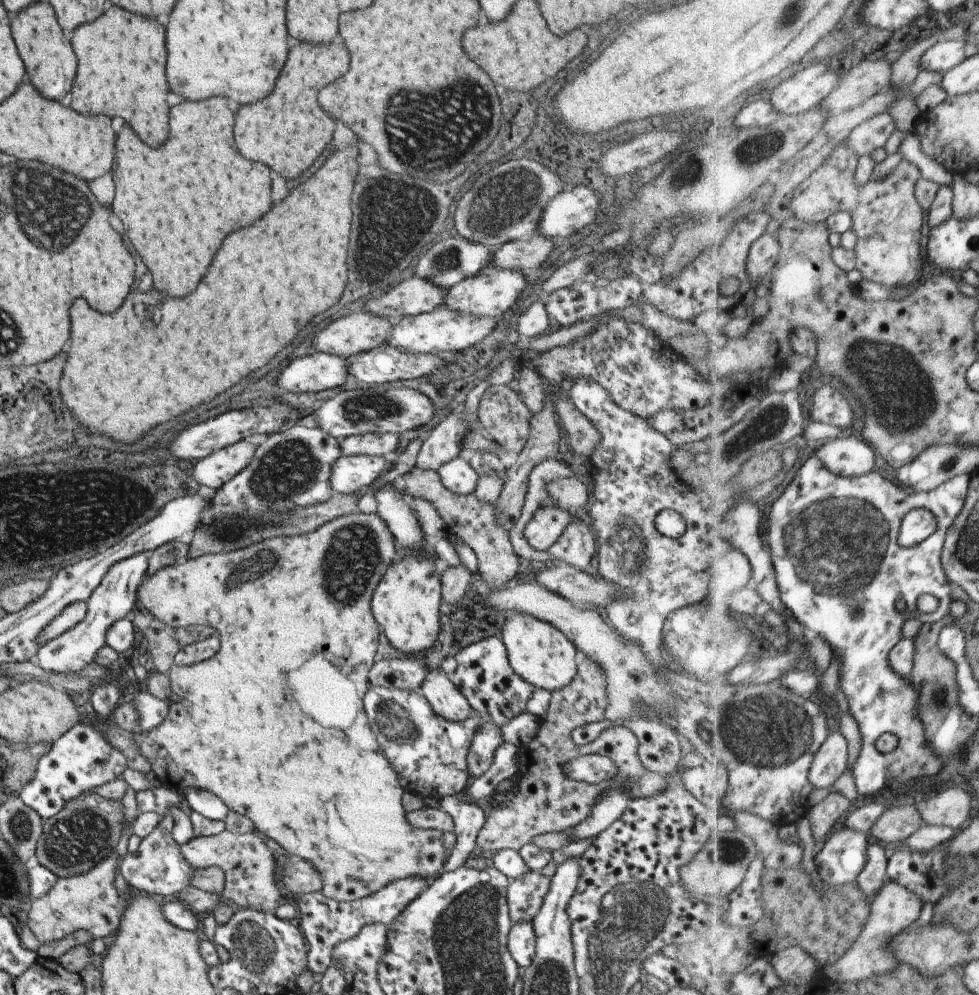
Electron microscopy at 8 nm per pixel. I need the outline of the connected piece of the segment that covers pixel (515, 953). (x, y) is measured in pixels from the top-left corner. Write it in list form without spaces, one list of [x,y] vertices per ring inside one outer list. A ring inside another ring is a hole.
[[[532,921],[511,926],[507,947],[518,966],[526,968],[532,964],[536,952],[535,942],[536,937]]]

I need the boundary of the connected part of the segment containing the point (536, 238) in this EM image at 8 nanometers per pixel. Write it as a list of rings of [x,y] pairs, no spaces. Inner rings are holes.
[[[534,234],[526,241],[508,241],[493,254],[492,265],[506,270],[536,270],[555,249],[550,237]]]

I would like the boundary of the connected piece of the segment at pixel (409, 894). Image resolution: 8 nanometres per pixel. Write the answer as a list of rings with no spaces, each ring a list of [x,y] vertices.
[[[409,876],[400,880],[390,881],[376,892],[368,896],[340,902],[326,898],[320,893],[308,893],[298,897],[300,908],[300,930],[303,932],[308,949],[309,970],[313,973],[323,972],[333,960],[333,948],[341,942],[356,936],[363,926],[382,923],[387,926],[403,912],[417,896],[420,896],[430,885],[423,876]]]

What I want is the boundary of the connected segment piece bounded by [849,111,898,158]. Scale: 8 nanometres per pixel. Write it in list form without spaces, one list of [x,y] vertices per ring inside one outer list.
[[[886,111],[864,123],[857,123],[849,136],[849,144],[862,158],[866,154],[872,154],[874,150],[885,148],[897,128],[896,119],[890,111]]]

